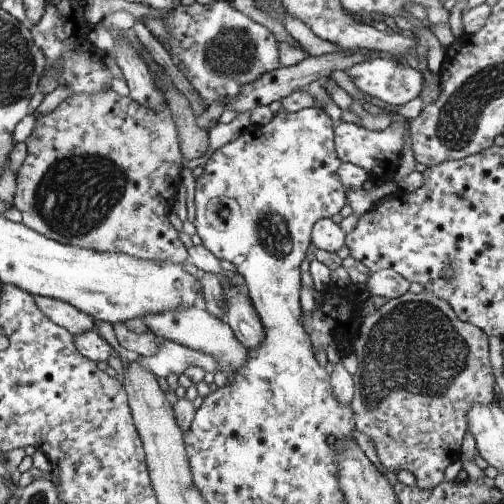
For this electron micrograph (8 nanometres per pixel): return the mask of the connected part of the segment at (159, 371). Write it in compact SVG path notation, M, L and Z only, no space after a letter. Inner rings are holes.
M168 340L160 342L160 350L156 354L138 357L136 362L158 378L167 378L172 373L181 375L188 366L196 366L210 373L218 370L216 366L218 362L208 354L190 350L186 346Z

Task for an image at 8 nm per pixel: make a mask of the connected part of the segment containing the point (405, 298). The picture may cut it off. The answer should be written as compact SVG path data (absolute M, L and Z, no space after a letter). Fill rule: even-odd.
M425 289L420 294L411 294L408 291L403 296L390 299L380 310L375 310L363 318L355 344L351 347L353 348L352 353L358 357L358 372L353 376L355 394L350 406L354 411L356 430L370 437L375 446L374 451L376 451L377 458L385 468L395 474L401 470L411 472L416 477L416 485L422 490L432 491L432 488L444 481L444 470L460 459L463 437L467 433L466 414L468 414L468 408L472 408L472 404L489 406L496 403L498 399L496 380L489 358L488 338L478 326L459 320L448 302Z

